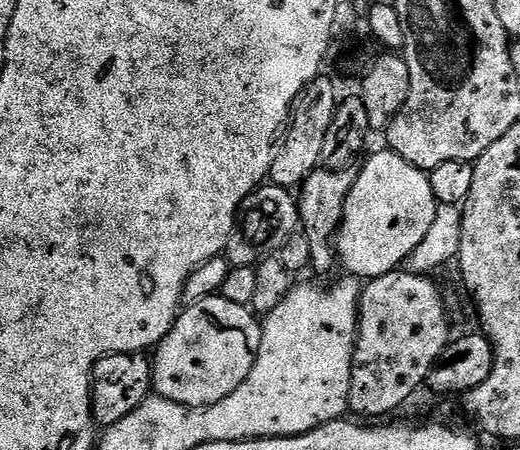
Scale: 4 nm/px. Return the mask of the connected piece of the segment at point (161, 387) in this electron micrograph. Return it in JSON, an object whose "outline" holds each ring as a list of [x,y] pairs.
{"outline":[[[220,295],[189,302],[174,320],[172,331],[168,331],[166,338],[153,350],[153,392],[172,403],[188,407],[208,407],[220,403],[220,399],[232,395],[232,391],[236,391],[236,387],[248,379],[261,342],[259,318],[247,306],[232,303]]]}

